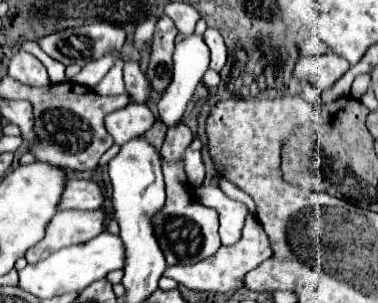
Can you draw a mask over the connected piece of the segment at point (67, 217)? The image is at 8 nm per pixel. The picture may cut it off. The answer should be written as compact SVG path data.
M62 210L46 228L46 236L26 252L28 264L36 264L60 248L88 242L104 232L104 210Z

